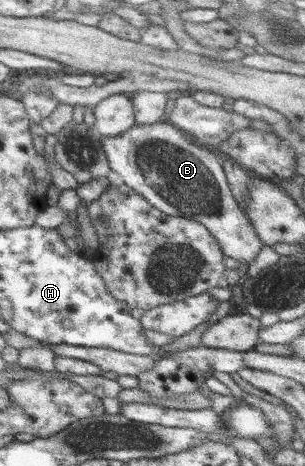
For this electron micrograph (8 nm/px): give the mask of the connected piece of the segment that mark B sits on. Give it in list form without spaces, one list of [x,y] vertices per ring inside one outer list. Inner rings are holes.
[[[165,119],[157,123],[134,124],[115,137],[99,136],[101,150],[107,157],[107,165],[121,181],[139,194],[149,205],[167,216],[191,218],[199,222],[217,240],[223,256],[239,263],[251,264],[261,249],[261,241],[238,206],[227,185],[223,171],[223,157],[211,148],[198,144],[185,132],[169,124]]]

